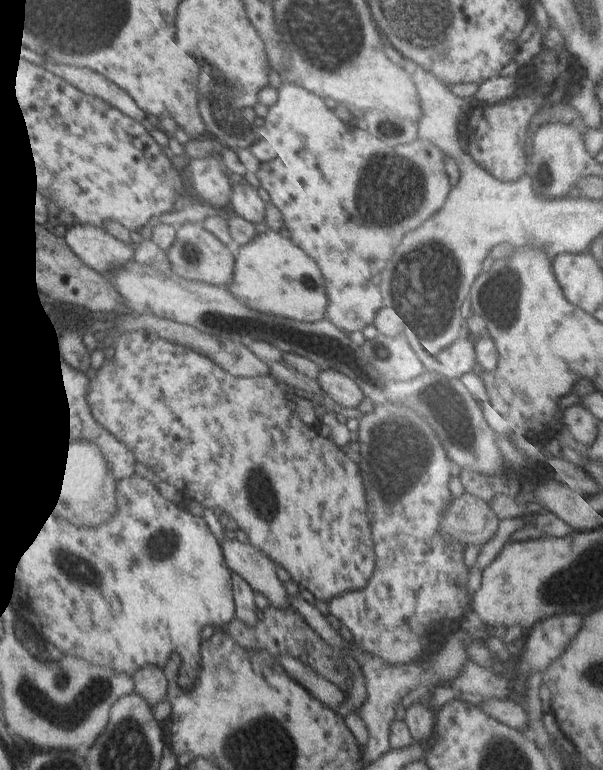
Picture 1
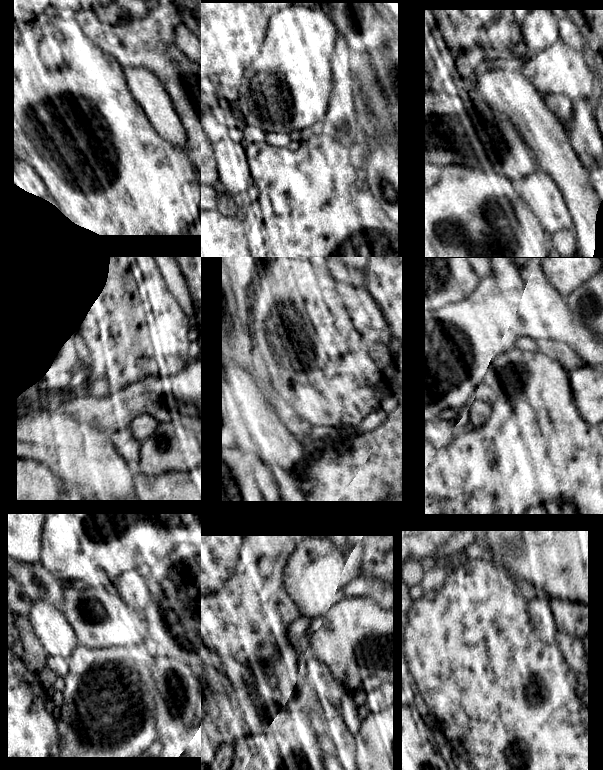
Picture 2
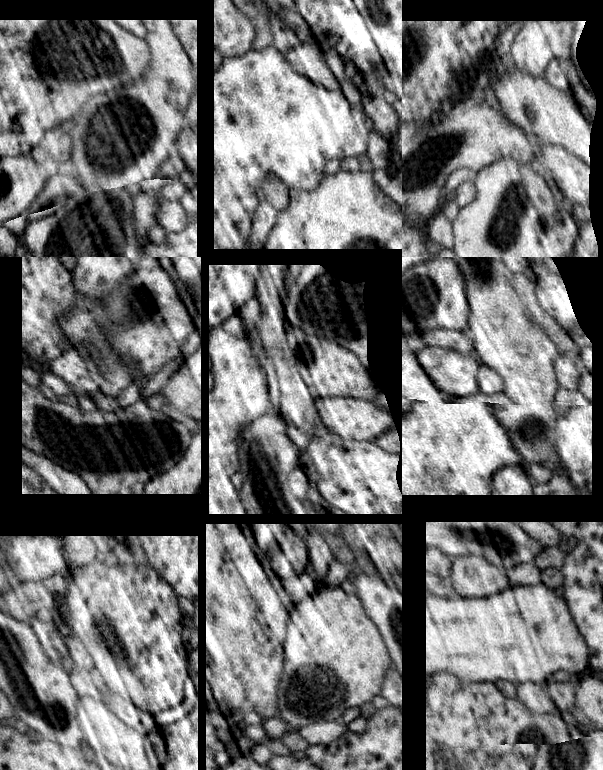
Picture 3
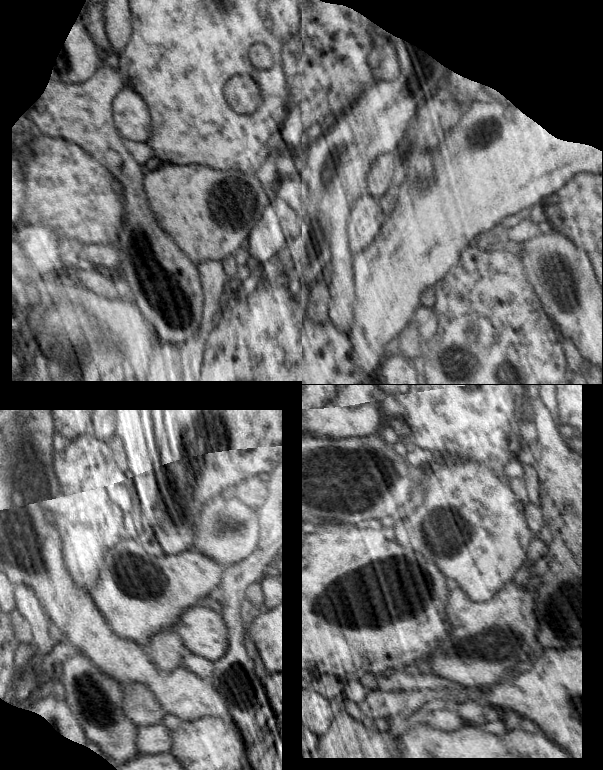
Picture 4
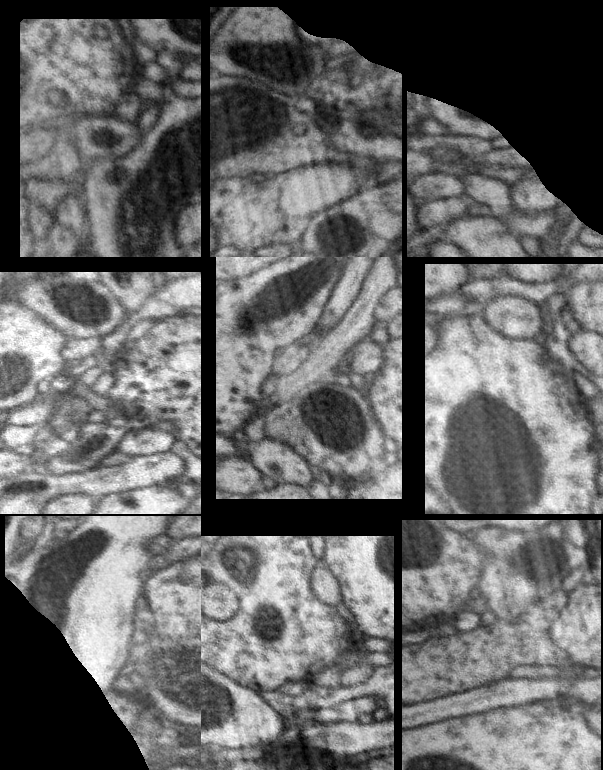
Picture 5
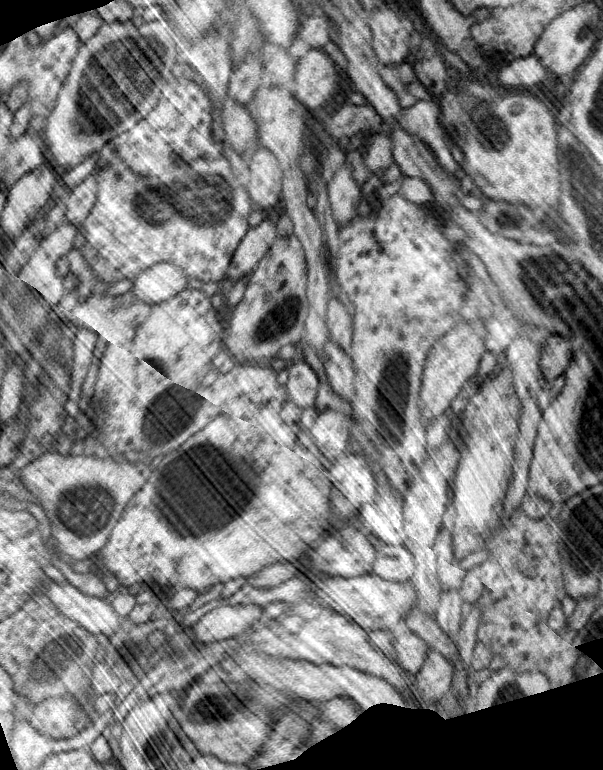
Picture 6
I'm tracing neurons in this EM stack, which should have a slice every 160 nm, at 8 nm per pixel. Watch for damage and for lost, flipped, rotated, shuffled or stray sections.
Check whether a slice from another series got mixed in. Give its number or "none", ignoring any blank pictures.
none

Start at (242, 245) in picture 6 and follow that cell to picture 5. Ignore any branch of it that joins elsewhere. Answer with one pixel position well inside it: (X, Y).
(281, 463)

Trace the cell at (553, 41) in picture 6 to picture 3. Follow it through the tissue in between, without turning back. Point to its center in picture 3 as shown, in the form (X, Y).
(277, 545)

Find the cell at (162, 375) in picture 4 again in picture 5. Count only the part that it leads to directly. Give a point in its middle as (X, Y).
(226, 260)

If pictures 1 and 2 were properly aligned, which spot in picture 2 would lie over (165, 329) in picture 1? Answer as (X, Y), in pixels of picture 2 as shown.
(490, 567)

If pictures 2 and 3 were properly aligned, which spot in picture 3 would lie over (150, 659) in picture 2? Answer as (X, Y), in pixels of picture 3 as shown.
(112, 207)

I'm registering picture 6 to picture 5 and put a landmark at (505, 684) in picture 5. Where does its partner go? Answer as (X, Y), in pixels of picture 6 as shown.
(3, 442)

